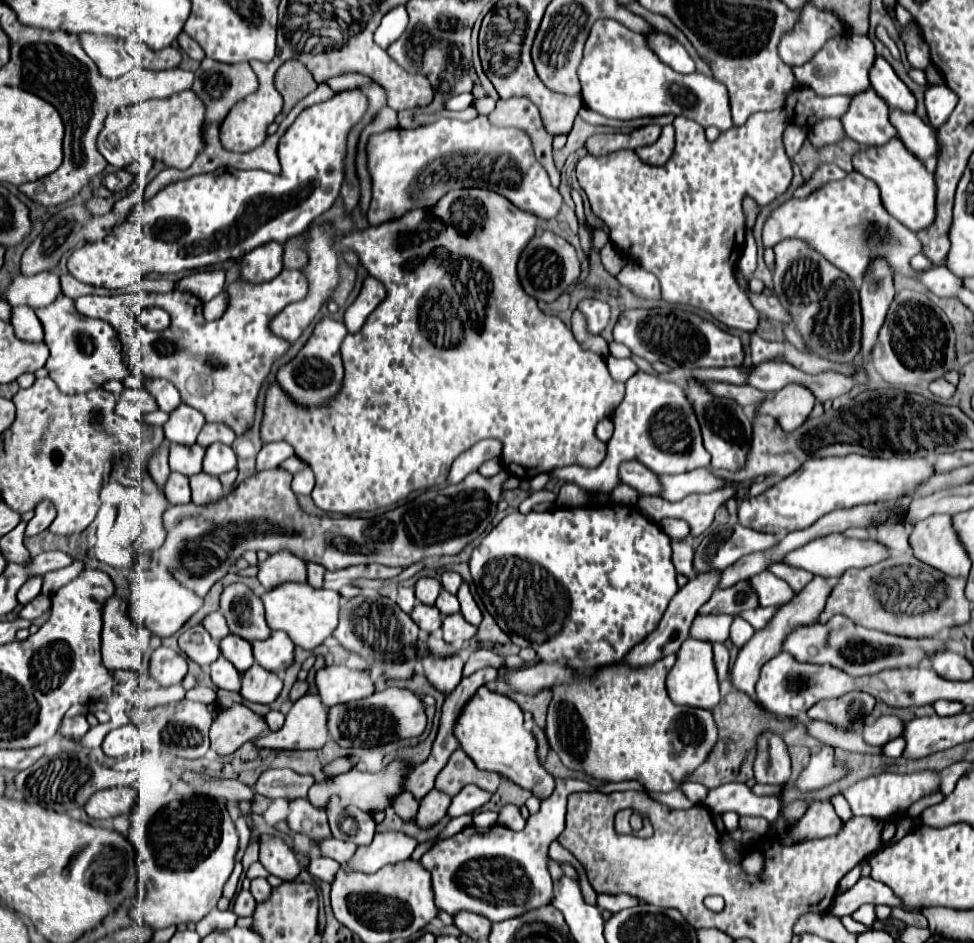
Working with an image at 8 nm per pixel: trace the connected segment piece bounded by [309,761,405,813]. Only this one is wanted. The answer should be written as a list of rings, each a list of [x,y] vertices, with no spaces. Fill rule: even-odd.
[[[393,761],[387,769],[381,769],[379,773],[361,773],[361,771],[347,771],[343,775],[337,775],[335,779],[327,779],[325,783],[315,783],[309,789],[309,799],[313,805],[317,807],[325,807],[331,795],[339,795],[341,797],[341,805],[357,805],[359,809],[371,813],[375,809],[391,809],[389,805],[389,797],[401,793],[401,781],[403,781],[403,773],[405,773],[405,763],[403,761]]]

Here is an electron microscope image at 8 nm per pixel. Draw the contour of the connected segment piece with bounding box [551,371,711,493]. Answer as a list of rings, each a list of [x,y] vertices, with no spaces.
[[[643,371],[635,373],[627,381],[625,399],[615,409],[612,421],[615,423],[615,433],[607,443],[607,457],[599,467],[587,469],[573,465],[555,469],[551,475],[555,479],[577,483],[579,487],[593,493],[611,493],[611,489],[615,489],[621,483],[619,465],[625,461],[639,461],[659,475],[675,475],[699,467],[709,467],[711,455],[703,447],[701,427],[695,409],[685,389],[671,381],[665,381],[657,375],[649,375]]]

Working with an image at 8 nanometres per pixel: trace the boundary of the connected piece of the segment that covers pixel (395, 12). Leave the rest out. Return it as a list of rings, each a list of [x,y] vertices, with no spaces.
[[[397,5],[395,9],[391,9],[381,25],[377,27],[375,31],[375,43],[381,45],[383,49],[387,49],[395,39],[401,37],[401,33],[405,31],[407,27],[407,11],[405,11],[405,5]]]

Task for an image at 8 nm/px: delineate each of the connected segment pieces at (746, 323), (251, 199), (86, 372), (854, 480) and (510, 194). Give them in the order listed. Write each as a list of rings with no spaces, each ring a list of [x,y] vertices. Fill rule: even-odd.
[[[779,111],[753,113],[743,127],[733,127],[719,135],[715,143],[705,139],[705,129],[685,117],[675,117],[675,148],[671,161],[663,167],[645,165],[633,151],[615,151],[609,155],[585,155],[577,163],[577,179],[589,197],[593,213],[609,227],[609,237],[615,247],[645,271],[653,273],[665,295],[663,301],[691,305],[711,313],[717,321],[731,329],[753,333],[759,313],[751,305],[745,289],[735,279],[737,259],[743,253],[745,241],[745,211],[743,199],[751,197],[759,209],[783,195],[791,185],[791,161],[783,151],[781,133],[787,127],[787,115]],[[737,233],[737,259],[731,259]]]
[[[353,89],[335,93],[335,97],[331,97],[329,101],[305,109],[279,141],[279,175],[263,170],[221,167],[213,173],[193,175],[189,179],[165,187],[153,199],[143,201],[139,207],[133,207],[125,221],[119,223],[109,237],[73,251],[73,255],[67,261],[69,273],[75,279],[89,285],[119,289],[123,285],[139,281],[145,273],[179,273],[185,269],[215,265],[217,261],[239,259],[251,249],[271,241],[285,243],[287,239],[307,229],[319,215],[323,215],[339,195],[341,185],[345,181],[347,137],[355,123],[363,119],[367,103],[367,95],[361,89]]]
[[[59,295],[51,305],[35,311],[45,329],[45,345],[51,355],[47,359],[49,377],[57,383],[57,387],[67,393],[85,393],[95,387],[101,387],[107,379],[125,379],[129,375],[129,367],[125,363],[123,345],[115,335],[115,329],[99,319],[87,319],[75,311],[73,299]]]
[[[863,455],[807,459],[801,469],[781,479],[765,493],[741,501],[739,523],[743,527],[761,533],[771,533],[783,539],[791,531],[811,527],[819,517],[827,515],[829,511],[897,499],[931,475],[933,463],[915,455],[893,459],[877,459]]]
[[[449,113],[449,119],[441,117],[417,129],[391,129],[369,139],[373,199],[367,217],[371,225],[399,219],[409,209],[433,207],[447,191],[461,187],[491,189],[539,219],[555,219],[559,215],[563,197],[551,185],[547,171],[535,161],[529,133],[517,127],[495,127],[485,115],[463,123],[454,118],[456,113]]]

